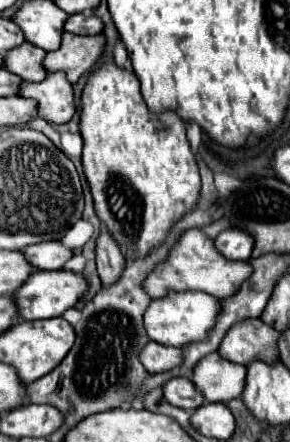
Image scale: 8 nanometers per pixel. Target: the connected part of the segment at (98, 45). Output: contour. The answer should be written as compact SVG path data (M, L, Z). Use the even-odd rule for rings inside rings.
M63 33L61 47L49 51L43 59L43 67L47 73L65 71L69 83L77 83L77 79L91 71L99 55L103 53L105 37L103 35L73 35Z

